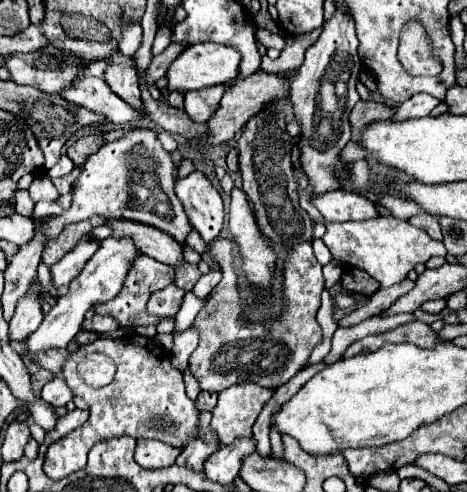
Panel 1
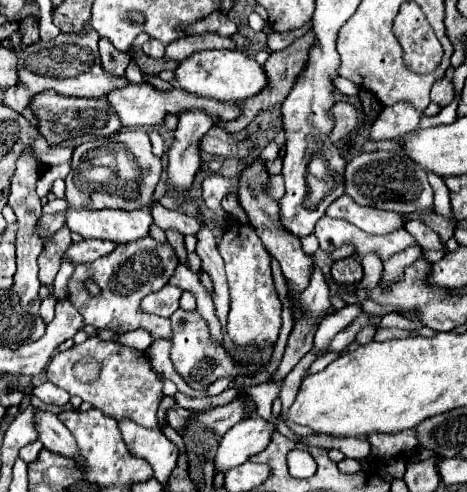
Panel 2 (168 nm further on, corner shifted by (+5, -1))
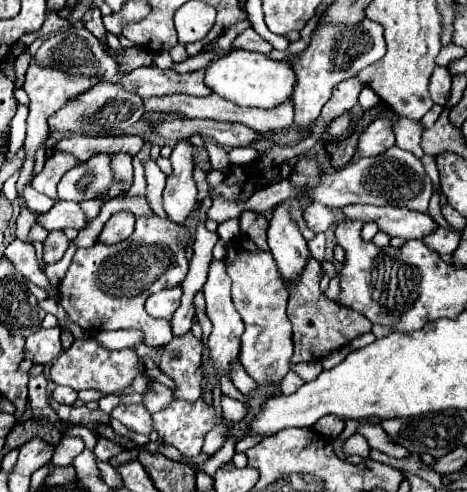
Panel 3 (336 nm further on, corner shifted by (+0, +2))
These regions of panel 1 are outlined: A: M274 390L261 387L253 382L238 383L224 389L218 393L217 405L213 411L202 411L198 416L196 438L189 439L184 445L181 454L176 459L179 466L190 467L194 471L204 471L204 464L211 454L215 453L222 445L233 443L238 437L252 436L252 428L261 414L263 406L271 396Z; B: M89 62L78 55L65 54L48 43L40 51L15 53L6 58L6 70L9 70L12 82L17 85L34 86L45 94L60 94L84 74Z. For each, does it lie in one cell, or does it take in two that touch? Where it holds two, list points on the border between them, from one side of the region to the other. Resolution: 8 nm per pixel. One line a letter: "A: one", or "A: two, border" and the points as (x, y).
A: two, border (211, 412), (209, 426), (216, 433), (221, 443)
B: one

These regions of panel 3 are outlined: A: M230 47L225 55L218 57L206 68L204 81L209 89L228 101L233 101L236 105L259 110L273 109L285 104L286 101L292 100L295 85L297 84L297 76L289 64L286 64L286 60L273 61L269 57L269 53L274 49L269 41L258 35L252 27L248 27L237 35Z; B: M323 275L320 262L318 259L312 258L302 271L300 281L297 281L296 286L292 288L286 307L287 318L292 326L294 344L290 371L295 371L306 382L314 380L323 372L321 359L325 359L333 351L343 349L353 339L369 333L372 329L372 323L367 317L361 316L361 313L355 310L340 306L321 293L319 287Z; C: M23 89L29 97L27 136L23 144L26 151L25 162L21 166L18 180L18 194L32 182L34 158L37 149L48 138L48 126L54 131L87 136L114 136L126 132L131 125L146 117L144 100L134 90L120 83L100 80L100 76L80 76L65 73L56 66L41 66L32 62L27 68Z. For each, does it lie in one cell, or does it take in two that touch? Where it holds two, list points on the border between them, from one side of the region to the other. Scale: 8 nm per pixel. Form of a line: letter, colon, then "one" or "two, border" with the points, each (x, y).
A: two, border (230, 48), (257, 51), (268, 56)
B: two, border (320, 362), (318, 360), (310, 360), (308, 362), (292, 363)
C: two, border (100, 82), (97, 82), (87, 91), (75, 96), (53, 112), (47, 118), (48, 125)

